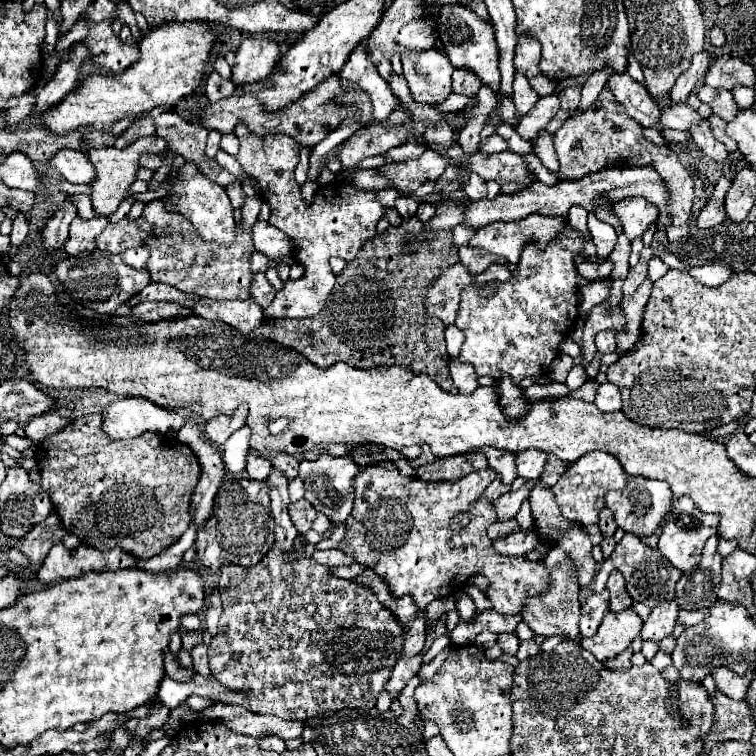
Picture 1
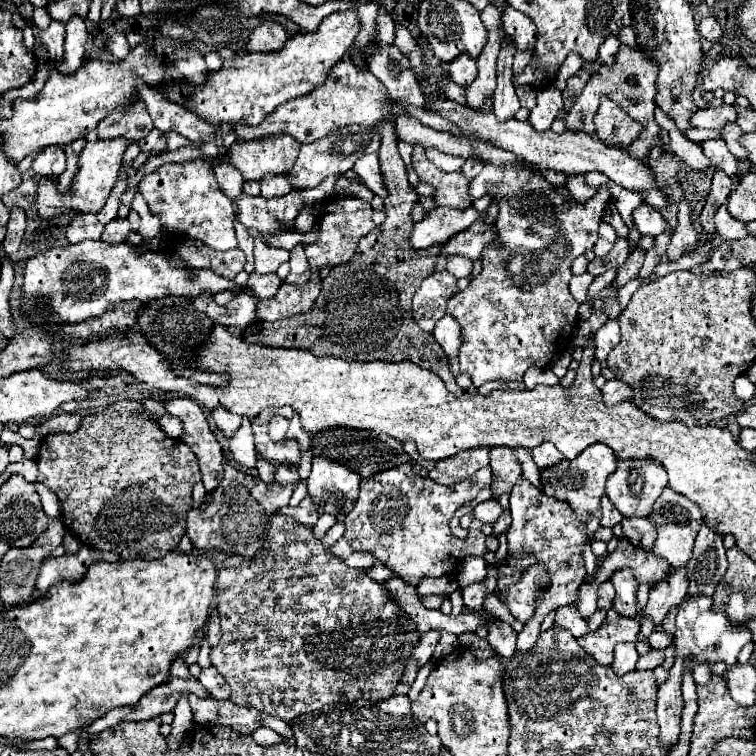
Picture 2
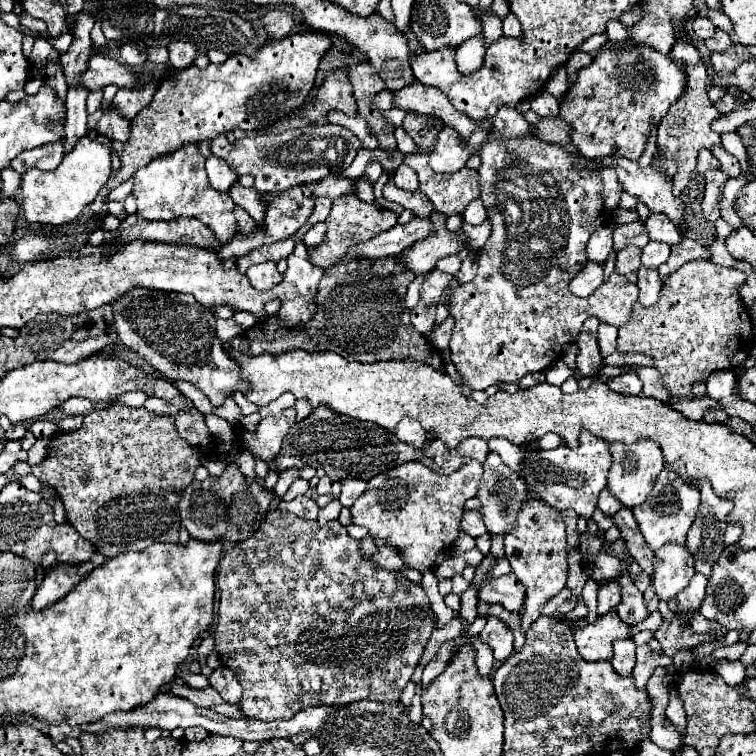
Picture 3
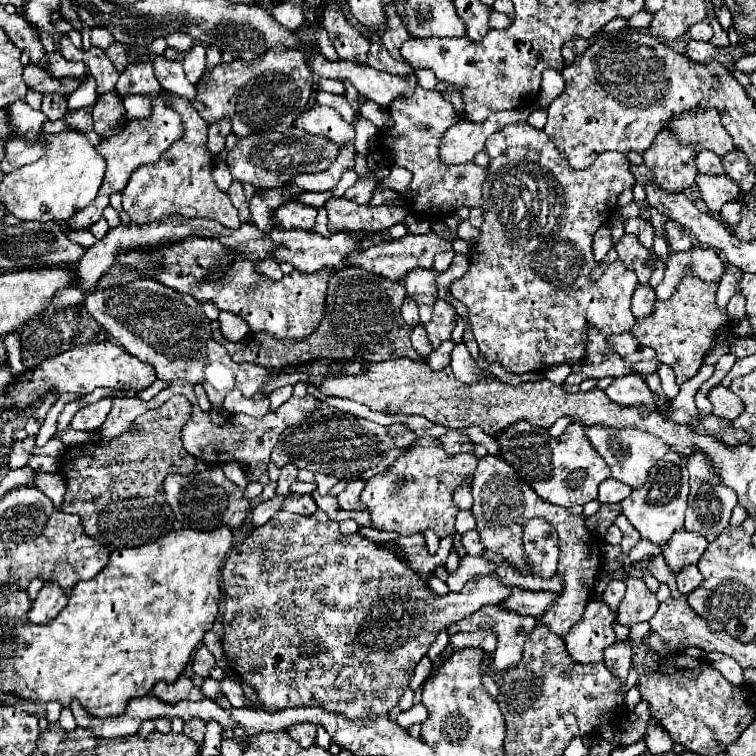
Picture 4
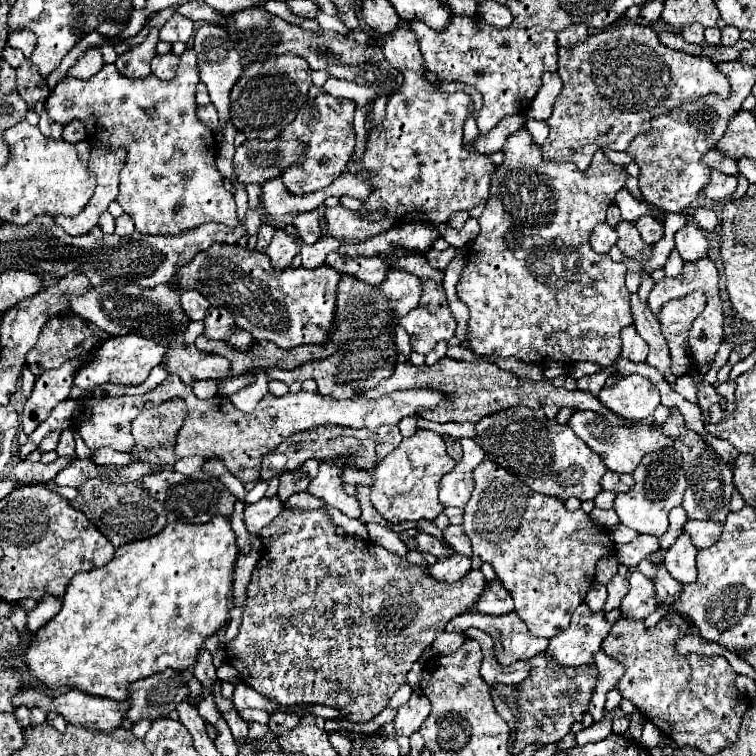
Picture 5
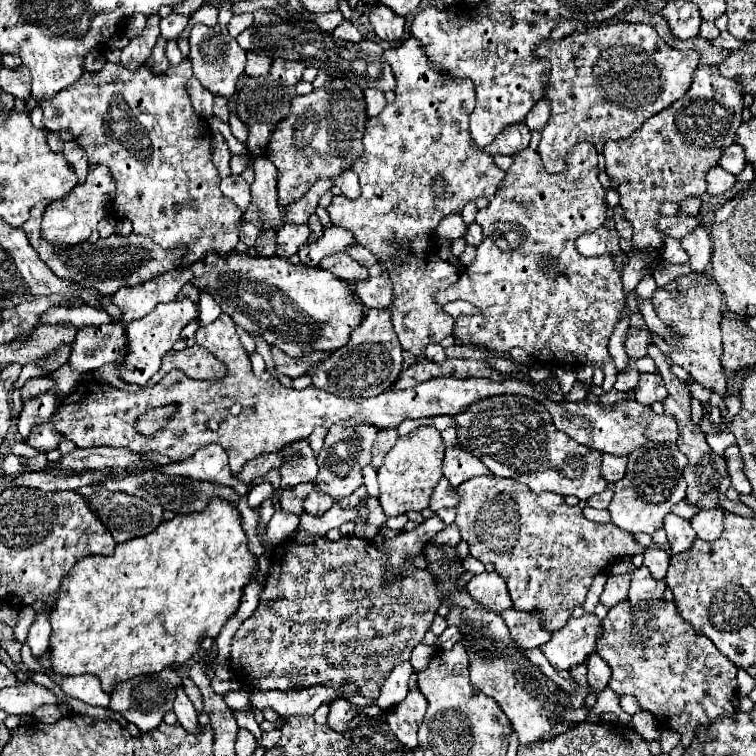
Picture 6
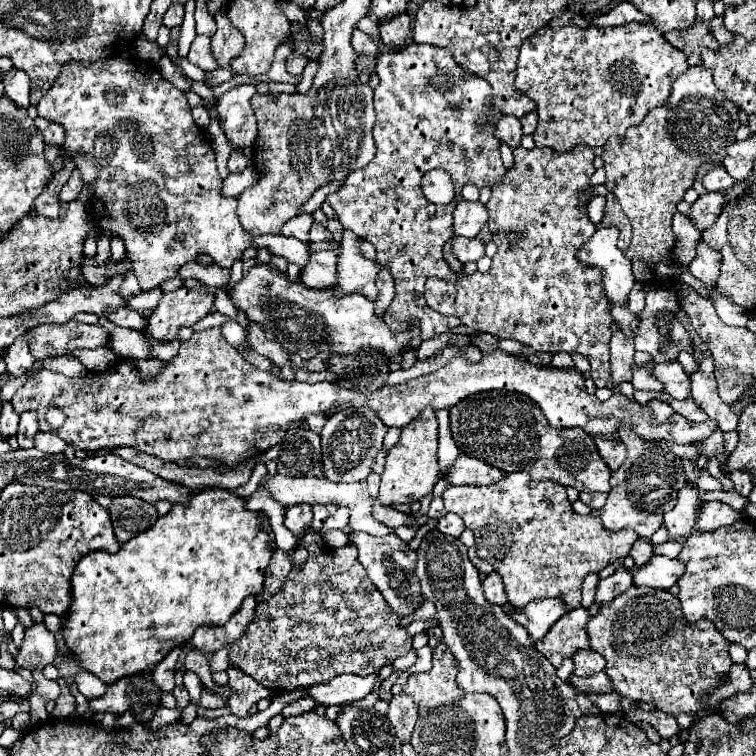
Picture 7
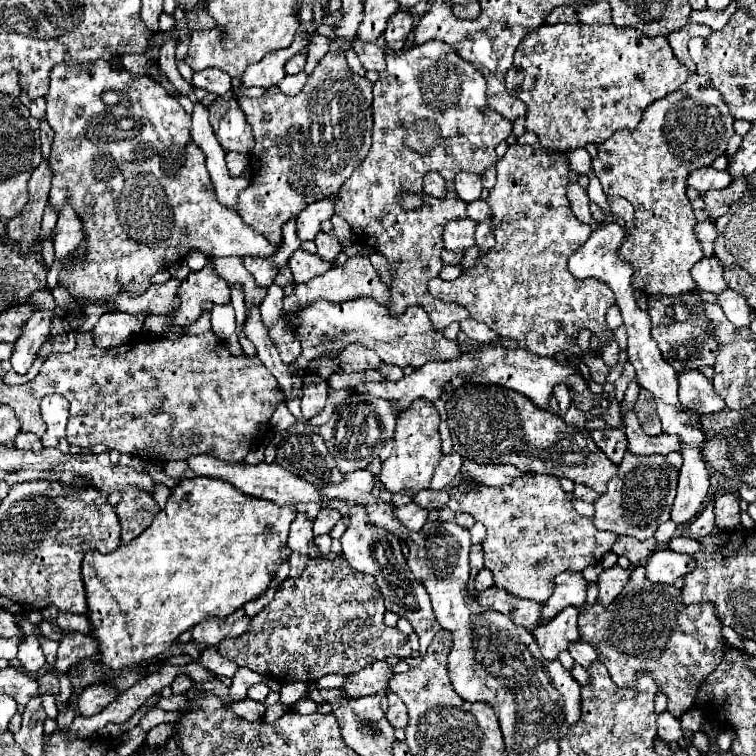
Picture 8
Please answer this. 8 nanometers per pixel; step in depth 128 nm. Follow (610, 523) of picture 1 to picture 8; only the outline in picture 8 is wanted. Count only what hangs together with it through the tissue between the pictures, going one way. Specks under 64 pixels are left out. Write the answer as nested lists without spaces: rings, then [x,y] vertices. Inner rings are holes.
[[[620,428],[614,430],[594,430],[592,440],[598,444],[598,448],[614,462],[620,464],[622,456],[626,454],[626,434]]]

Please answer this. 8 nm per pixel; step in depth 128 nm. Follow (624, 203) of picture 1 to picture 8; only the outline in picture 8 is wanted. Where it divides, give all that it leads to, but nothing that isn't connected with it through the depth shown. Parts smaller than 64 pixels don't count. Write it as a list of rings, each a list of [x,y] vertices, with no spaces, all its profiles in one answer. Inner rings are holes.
[[[716,256],[702,258],[698,264],[694,264],[690,274],[694,276],[694,280],[698,284],[698,290],[702,290],[702,292],[722,294],[724,290],[728,290],[728,284],[724,280],[724,268]]]

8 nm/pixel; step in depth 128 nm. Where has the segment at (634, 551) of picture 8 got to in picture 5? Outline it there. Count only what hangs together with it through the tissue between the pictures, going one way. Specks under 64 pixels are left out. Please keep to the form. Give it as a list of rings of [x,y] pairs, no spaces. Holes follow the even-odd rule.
[[[652,562],[654,570],[656,570],[656,578],[654,578],[654,588],[658,594],[658,602],[674,602],[682,590],[682,584],[678,584],[674,578],[670,578],[664,562]]]

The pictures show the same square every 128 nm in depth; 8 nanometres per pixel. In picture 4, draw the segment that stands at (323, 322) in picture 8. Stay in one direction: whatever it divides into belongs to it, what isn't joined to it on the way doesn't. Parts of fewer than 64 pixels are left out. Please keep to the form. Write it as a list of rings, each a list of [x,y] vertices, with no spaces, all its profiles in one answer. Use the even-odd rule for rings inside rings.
[[[186,238],[182,242],[176,242],[170,246],[166,244],[162,264],[164,264],[164,272],[156,278],[162,284],[166,284],[182,294],[190,294],[198,302],[210,300],[216,304],[216,308],[240,316],[250,326],[252,332],[268,332],[270,336],[274,336],[278,340],[304,340],[318,328],[322,314],[324,314],[328,280],[334,274],[334,270],[330,270],[328,266],[318,272],[312,272],[312,274],[294,270],[290,276],[284,276],[282,280],[276,282],[276,280],[270,280],[270,278],[258,274],[256,260],[250,260],[244,254],[226,250],[216,238]]]

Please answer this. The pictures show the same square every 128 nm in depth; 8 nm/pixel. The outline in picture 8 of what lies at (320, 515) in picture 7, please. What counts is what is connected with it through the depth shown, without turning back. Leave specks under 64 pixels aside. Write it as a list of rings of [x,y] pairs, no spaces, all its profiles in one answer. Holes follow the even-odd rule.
[[[322,508],[318,518],[314,520],[314,534],[322,536],[322,534],[330,534],[330,530],[334,528],[334,524],[340,520],[340,512],[334,508]]]

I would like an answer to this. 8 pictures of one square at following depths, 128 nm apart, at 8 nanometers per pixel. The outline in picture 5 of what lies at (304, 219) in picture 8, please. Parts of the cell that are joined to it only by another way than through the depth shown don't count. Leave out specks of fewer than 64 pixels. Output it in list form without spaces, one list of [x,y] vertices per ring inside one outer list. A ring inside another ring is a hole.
[[[276,230],[266,254],[270,256],[270,260],[274,262],[276,268],[286,268],[286,266],[290,266],[292,258],[296,254],[300,254],[300,244],[302,244],[300,238],[290,236],[284,230]]]

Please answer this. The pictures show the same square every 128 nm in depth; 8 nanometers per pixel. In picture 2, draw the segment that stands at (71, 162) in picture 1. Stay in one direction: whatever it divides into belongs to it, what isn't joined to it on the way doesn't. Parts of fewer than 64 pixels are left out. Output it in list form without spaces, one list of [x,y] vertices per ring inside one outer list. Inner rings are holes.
[[[46,146],[34,160],[32,160],[32,170],[40,176],[46,174],[62,174],[66,168],[66,156],[60,146]]]

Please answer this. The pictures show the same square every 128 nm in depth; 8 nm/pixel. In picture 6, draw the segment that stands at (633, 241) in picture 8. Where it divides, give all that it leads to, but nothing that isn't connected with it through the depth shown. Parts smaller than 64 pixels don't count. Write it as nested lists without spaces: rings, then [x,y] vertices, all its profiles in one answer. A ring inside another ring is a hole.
[[[698,66],[694,70],[692,84],[684,98],[674,102],[670,108],[648,118],[648,122],[638,128],[630,138],[608,140],[604,144],[606,174],[616,182],[614,190],[620,194],[620,204],[626,212],[626,220],[632,224],[632,248],[642,256],[664,246],[664,234],[658,230],[656,222],[660,218],[662,202],[678,202],[688,196],[700,196],[706,192],[706,172],[714,168],[722,156],[722,150],[736,142],[736,130],[742,124],[742,94],[738,94],[734,80],[722,78],[716,66]]]

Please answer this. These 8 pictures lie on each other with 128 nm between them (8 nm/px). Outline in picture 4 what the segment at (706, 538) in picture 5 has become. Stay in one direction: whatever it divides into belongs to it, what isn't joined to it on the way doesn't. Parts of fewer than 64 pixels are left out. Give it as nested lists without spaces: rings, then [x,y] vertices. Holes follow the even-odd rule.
[[[680,528],[674,532],[670,542],[666,544],[664,558],[670,570],[676,574],[684,564],[696,564],[702,552],[706,550],[706,546],[708,546],[708,540],[702,534],[694,534]]]

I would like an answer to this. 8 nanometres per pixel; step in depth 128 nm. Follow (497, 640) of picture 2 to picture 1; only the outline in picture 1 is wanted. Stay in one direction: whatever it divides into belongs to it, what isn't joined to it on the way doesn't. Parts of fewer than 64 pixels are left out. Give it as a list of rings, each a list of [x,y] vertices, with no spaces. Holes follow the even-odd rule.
[[[498,634],[498,646],[502,648],[504,654],[514,656],[518,652],[518,644],[520,644],[520,640],[516,634]]]

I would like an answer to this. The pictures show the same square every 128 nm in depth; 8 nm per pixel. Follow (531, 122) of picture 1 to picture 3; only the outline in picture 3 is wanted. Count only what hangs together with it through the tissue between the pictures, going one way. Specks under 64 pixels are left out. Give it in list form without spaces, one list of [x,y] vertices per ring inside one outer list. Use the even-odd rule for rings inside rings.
[[[542,90],[542,92],[538,92],[536,96],[534,96],[534,100],[530,102],[530,106],[532,106],[532,110],[538,114],[538,116],[542,116],[542,118],[552,118],[554,114],[558,114],[558,98],[554,98],[550,92],[546,92],[546,90]]]

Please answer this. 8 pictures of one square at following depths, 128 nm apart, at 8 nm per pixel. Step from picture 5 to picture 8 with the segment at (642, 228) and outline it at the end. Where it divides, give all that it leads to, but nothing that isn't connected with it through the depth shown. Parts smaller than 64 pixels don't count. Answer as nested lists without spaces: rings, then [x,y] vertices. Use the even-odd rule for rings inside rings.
[[[738,176],[730,182],[730,186],[722,188],[722,190],[710,190],[710,192],[704,194],[706,210],[716,220],[722,214],[726,214],[730,204],[740,200],[744,196],[744,192],[748,192],[748,176]]]

